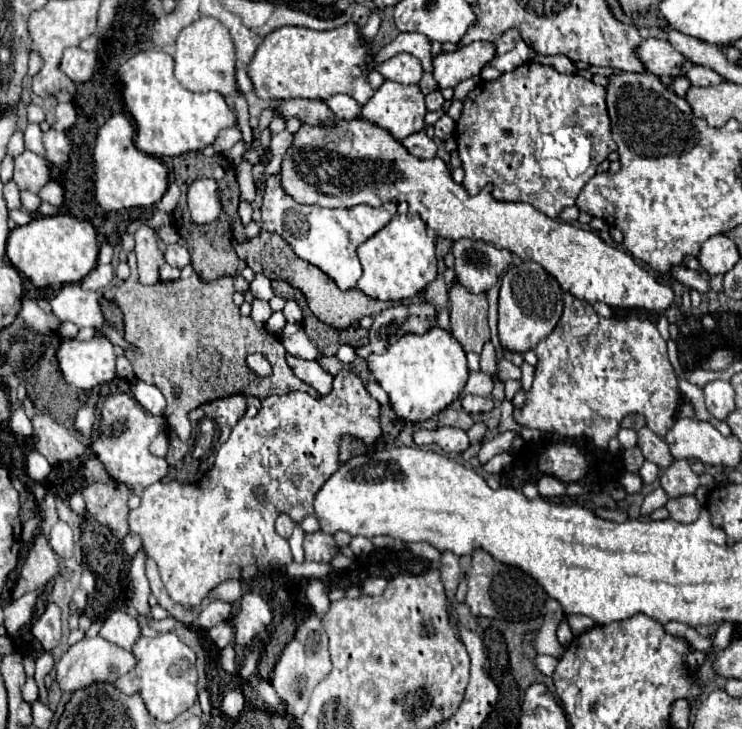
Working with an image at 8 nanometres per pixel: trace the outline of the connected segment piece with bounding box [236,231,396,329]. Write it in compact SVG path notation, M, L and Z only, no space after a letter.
M260 231L260 235L256 235L254 239L242 243L236 249L238 257L256 273L266 275L268 279L274 281L286 281L292 287L300 289L306 295L308 307L310 311L326 325L334 327L334 329L348 329L352 327L356 321L360 321L364 315L372 315L376 317L380 311L396 305L392 301L378 301L372 297L366 297L362 291L358 289L348 289L348 291L340 291L334 281L330 281L330 277L326 277L326 273L322 273L318 267L302 261L300 257L296 257L296 253L290 249L290 245L286 245L286 241L282 241L282 237L278 237L276 233L266 233Z

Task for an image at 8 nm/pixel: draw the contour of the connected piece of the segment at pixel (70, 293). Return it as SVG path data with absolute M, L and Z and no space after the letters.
M64 285L60 291L46 295L60 321L72 321L78 327L90 327L96 335L102 335L104 317L98 307L98 297L96 291L84 291L80 285Z

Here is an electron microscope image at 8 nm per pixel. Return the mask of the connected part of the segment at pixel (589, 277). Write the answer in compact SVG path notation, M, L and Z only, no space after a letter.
M354 117L350 121L336 121L334 125L306 125L302 123L300 129L292 135L292 145L286 151L282 165L280 165L280 185L290 193L290 197L300 205L320 205L320 207L356 207L356 205L370 205L380 207L390 201L406 201L412 213L418 213L424 223L450 241L458 239L482 239L494 243L496 247L506 247L508 251L516 253L522 261L540 263L564 291L572 293L574 297L592 303L606 303L610 307L640 307L648 311L664 311L672 305L674 293L672 289L658 281L652 273L644 267L636 265L636 261L622 249L616 249L604 243L598 235L588 229L576 227L572 223L564 223L558 219L550 219L544 213L536 211L528 203L508 203L498 201L492 197L492 185L486 185L478 195L468 195L462 183L452 179L448 165L434 157L434 159L418 159L408 153L408 149L392 137L390 131L362 119Z

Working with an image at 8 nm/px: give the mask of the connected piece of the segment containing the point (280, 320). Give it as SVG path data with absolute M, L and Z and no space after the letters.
M282 311L272 313L272 317L266 321L266 329L268 329L272 335L280 335L282 329L284 329L284 325L286 325L286 319L284 319Z

